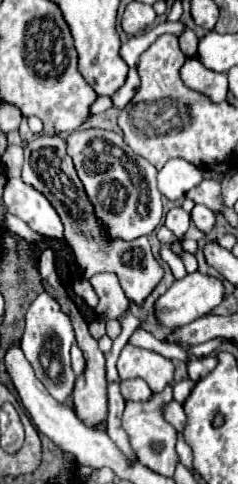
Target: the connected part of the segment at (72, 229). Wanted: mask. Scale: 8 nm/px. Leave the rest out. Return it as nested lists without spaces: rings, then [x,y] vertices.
[[[43,134],[25,146],[25,162],[23,162],[23,180],[25,184],[37,188],[61,216],[65,226],[65,240],[73,250],[77,264],[81,266],[85,278],[91,278],[97,272],[113,272],[117,274],[121,288],[125,290],[129,300],[143,302],[155,284],[163,278],[163,270],[159,262],[151,254],[151,246],[145,236],[125,242],[125,240],[101,240],[101,220],[93,212],[93,204],[89,204],[89,196],[85,196],[85,188],[73,168],[73,160],[67,154],[67,144],[61,136]]]

